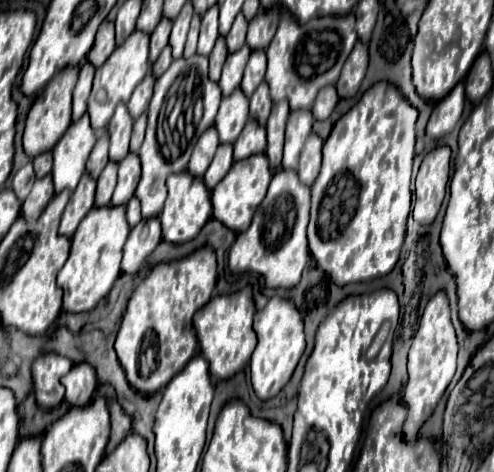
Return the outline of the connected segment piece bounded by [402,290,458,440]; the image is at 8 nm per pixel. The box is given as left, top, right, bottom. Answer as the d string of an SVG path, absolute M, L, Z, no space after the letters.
M440 290L426 304L408 352L408 382L402 392L402 400L406 402L406 408L408 408L408 418L402 428L402 434L406 440L414 440L418 436L420 426L432 414L438 400L442 398L446 386L450 384L456 372L456 354L458 354L458 342L456 342L454 326L450 322L448 296L444 290Z

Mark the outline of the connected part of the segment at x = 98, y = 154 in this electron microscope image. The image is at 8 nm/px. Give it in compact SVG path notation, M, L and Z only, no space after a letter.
M106 128L100 132L90 156L88 156L88 162L86 162L86 170L92 174L92 178L98 178L98 174L104 170L108 162L108 132Z

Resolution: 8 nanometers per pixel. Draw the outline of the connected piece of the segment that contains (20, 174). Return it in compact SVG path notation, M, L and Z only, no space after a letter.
M28 162L12 178L12 190L14 190L14 194L18 196L20 202L28 196L30 188L32 188L32 182L34 182L34 170L32 170L32 162Z

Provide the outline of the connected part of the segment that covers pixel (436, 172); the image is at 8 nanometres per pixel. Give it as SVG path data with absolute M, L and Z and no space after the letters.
M440 146L430 150L416 174L416 204L414 220L420 224L430 224L444 200L446 184L450 178L450 148Z

